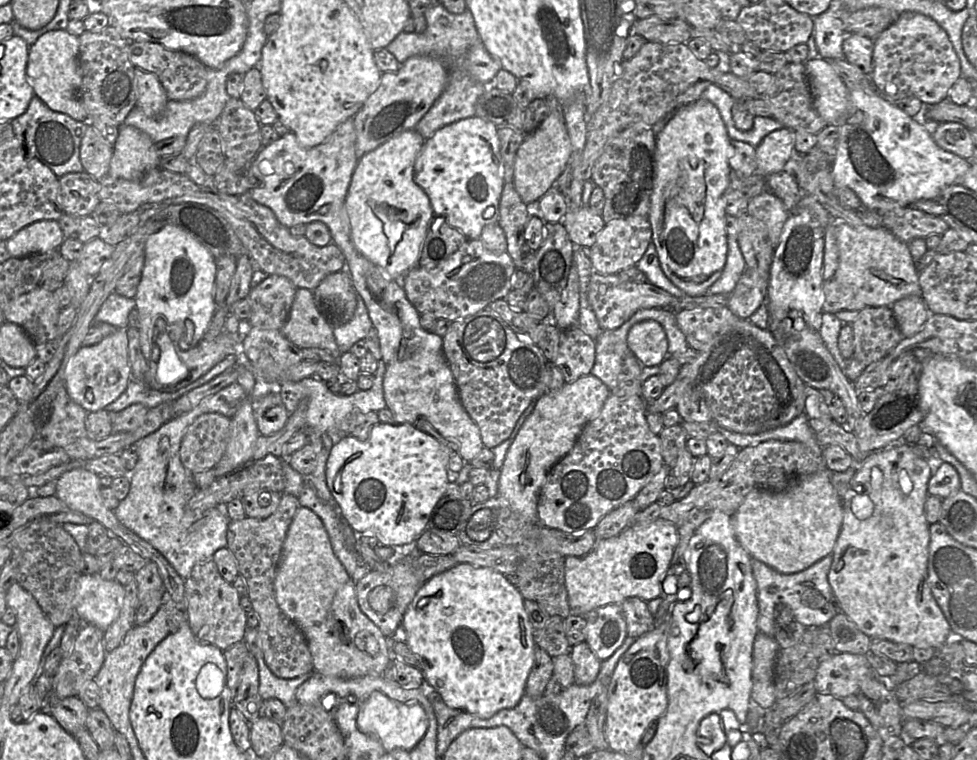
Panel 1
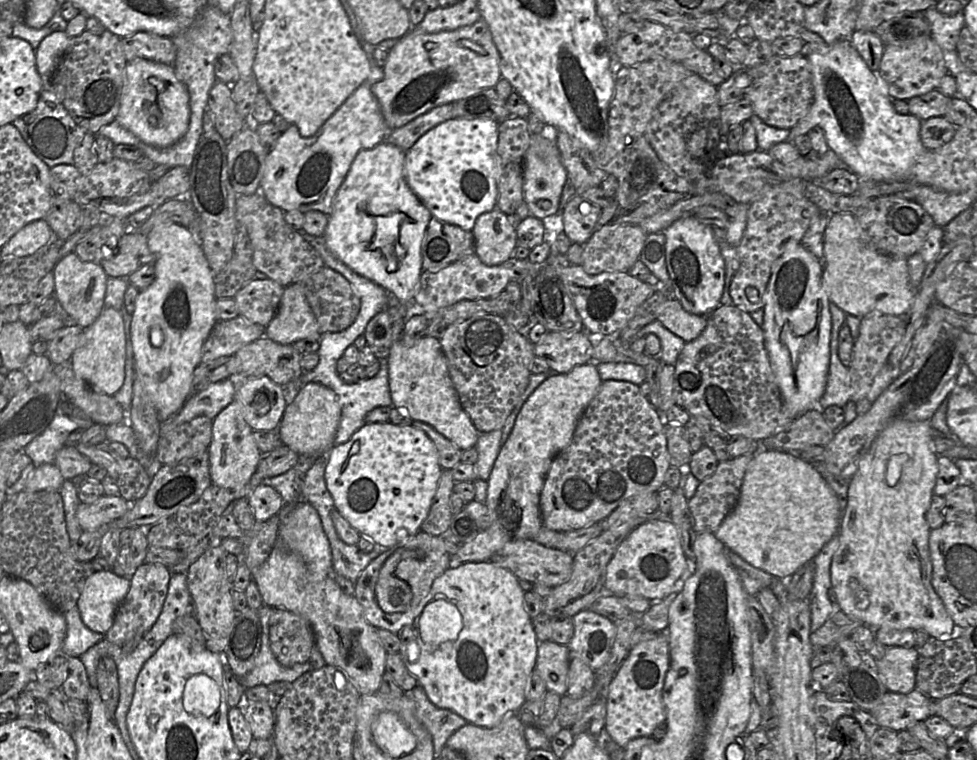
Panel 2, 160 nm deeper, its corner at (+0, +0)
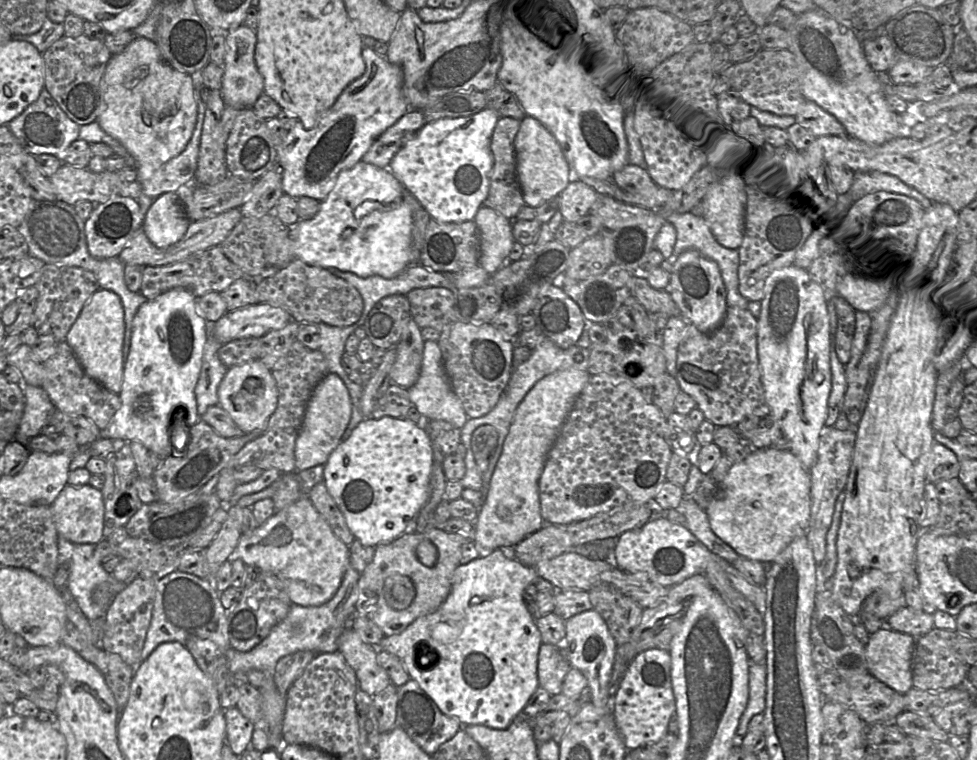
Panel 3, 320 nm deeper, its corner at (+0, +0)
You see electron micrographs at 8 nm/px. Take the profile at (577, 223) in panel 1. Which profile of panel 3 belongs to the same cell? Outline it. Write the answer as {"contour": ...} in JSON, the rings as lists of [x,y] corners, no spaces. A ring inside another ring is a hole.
{"contour":[[[571,181],[558,196],[558,210],[564,221],[574,222],[588,215],[597,199],[597,192],[590,186]]]}

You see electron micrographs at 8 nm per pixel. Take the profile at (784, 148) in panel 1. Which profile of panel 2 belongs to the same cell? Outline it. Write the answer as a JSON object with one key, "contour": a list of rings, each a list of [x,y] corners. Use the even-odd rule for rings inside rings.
{"contour":[[[849,39],[829,45],[825,53],[812,52],[806,57],[812,73],[813,102],[808,113],[790,129],[787,141],[793,142],[796,137],[806,135],[812,128],[819,126],[825,132],[829,148],[861,180],[905,180],[906,172],[916,158],[927,150],[920,138],[922,120],[912,114],[902,115],[896,112],[887,84],[879,72],[870,70]]]}

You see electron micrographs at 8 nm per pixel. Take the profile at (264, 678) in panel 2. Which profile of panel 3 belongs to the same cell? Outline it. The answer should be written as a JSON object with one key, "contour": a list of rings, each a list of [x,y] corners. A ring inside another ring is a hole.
{"contour":[[[350,565],[343,576],[334,596],[320,606],[299,606],[291,604],[287,616],[275,625],[269,635],[252,650],[247,652],[228,649],[224,652],[230,673],[247,672],[252,669],[274,674],[277,662],[284,656],[297,651],[332,653],[338,649],[338,638],[350,624],[350,616],[355,614],[357,588],[360,574]]]}

